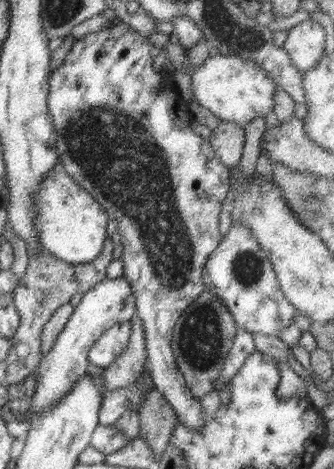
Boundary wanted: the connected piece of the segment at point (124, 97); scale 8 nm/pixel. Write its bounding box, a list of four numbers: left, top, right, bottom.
[47,20,230,432]

